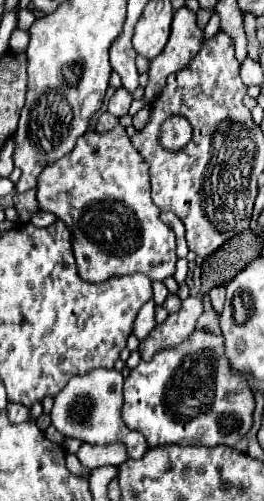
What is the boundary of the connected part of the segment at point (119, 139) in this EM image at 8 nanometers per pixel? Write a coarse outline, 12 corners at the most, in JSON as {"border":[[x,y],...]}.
{"border":[[125,127],[41,171],[85,281],[175,273]]}

